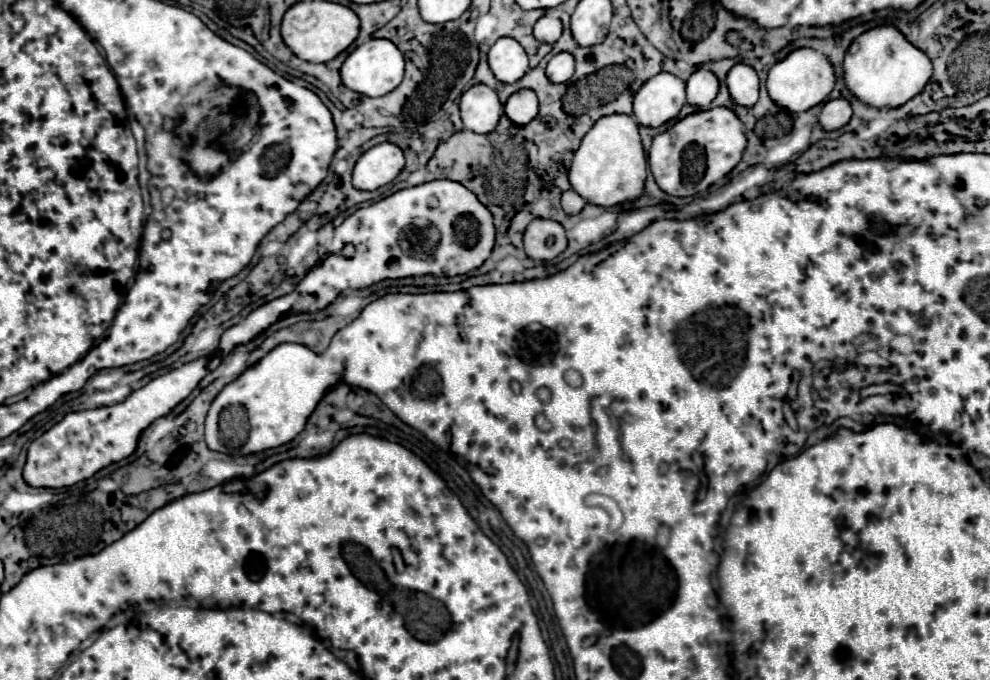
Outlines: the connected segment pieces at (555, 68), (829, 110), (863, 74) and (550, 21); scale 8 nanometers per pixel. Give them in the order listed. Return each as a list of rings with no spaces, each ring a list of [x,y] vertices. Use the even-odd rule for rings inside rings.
[[[560,52],[560,54],[552,56],[552,60],[546,66],[546,76],[554,84],[568,82],[572,78],[572,74],[574,74],[574,58],[568,52]]]
[[[844,98],[838,100],[828,100],[818,116],[818,124],[822,126],[822,130],[826,132],[834,132],[840,130],[842,126],[848,124],[848,120],[852,118],[852,108]]]
[[[878,26],[858,36],[844,58],[844,82],[848,90],[872,108],[898,108],[922,92],[932,76],[932,62],[914,48],[894,26]]]
[[[542,16],[538,24],[534,24],[534,38],[544,44],[554,44],[562,34],[562,22],[552,16]]]

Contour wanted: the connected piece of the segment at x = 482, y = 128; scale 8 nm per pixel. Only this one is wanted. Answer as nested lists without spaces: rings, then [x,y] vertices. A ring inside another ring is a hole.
[[[476,84],[462,94],[460,116],[470,132],[490,134],[498,126],[502,112],[496,92],[484,84]]]

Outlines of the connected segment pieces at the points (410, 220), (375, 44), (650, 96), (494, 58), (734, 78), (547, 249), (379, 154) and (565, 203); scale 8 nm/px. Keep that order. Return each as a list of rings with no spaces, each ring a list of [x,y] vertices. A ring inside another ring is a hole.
[[[432,180],[414,188],[404,188],[376,204],[356,210],[336,228],[334,238],[325,240],[326,245],[331,240],[332,244],[322,256],[320,266],[314,266],[294,292],[262,304],[240,324],[228,328],[220,342],[222,354],[230,354],[236,346],[248,344],[284,314],[324,310],[346,288],[360,290],[388,278],[468,274],[490,258],[494,224],[488,208],[482,208],[474,192],[460,182]],[[432,228],[438,230],[438,236],[434,236]]]
[[[368,40],[360,44],[354,52],[348,54],[340,68],[340,76],[344,86],[350,90],[364,94],[364,96],[384,96],[392,92],[404,78],[404,56],[398,52],[398,48],[390,40]]]
[[[660,72],[650,78],[634,96],[634,116],[638,124],[658,128],[676,118],[686,104],[686,84],[674,74]]]
[[[500,38],[488,52],[488,64],[496,80],[518,82],[528,72],[528,56],[514,38]]]
[[[736,64],[726,78],[728,92],[734,104],[750,108],[758,102],[758,74],[754,72],[752,66],[746,64]]]
[[[536,218],[524,232],[524,250],[532,260],[552,260],[566,250],[566,230],[554,220]]]
[[[384,142],[360,156],[360,160],[354,166],[352,184],[358,190],[376,190],[392,182],[402,168],[404,168],[402,150],[392,142]]]
[[[566,190],[562,194],[562,208],[566,214],[578,214],[578,212],[582,212],[584,206],[586,206],[586,200],[582,196],[578,196],[574,190]]]

